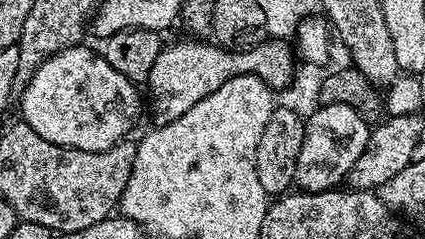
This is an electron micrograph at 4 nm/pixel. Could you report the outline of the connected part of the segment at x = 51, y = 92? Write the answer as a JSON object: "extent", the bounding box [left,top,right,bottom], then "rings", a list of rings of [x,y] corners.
{"extent":[20,43,141,151],"rings":[[[82,43],[51,55],[20,90],[20,120],[56,145],[79,151],[107,151],[126,140],[141,117],[138,86],[128,81],[100,52]]]}

